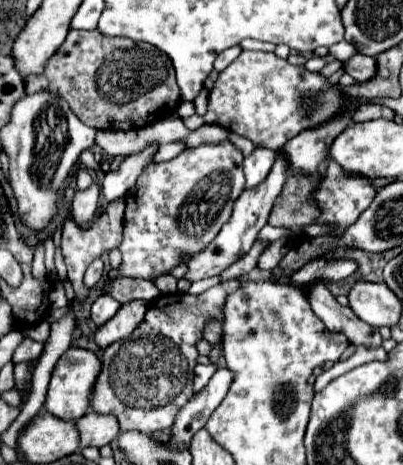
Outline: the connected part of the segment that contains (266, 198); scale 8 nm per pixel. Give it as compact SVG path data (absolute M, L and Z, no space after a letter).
M277 157L275 165L271 169L271 175L267 175L267 179L261 183L259 191L243 191L243 195L239 195L239 199L235 201L235 211L233 211L231 219L227 221L227 227L223 227L223 231L215 237L215 243L211 243L211 247L207 247L207 251L201 251L199 255L195 255L195 259L191 259L187 263L189 273L185 277L191 279L191 281L197 281L197 279L205 279L205 277L211 277L211 275L219 275L231 263L235 263L243 255L247 255L253 241L257 239L257 233L267 223L269 213L273 209L273 203L275 203L277 195L281 193L285 179L287 179L287 163L283 163L283 159Z

